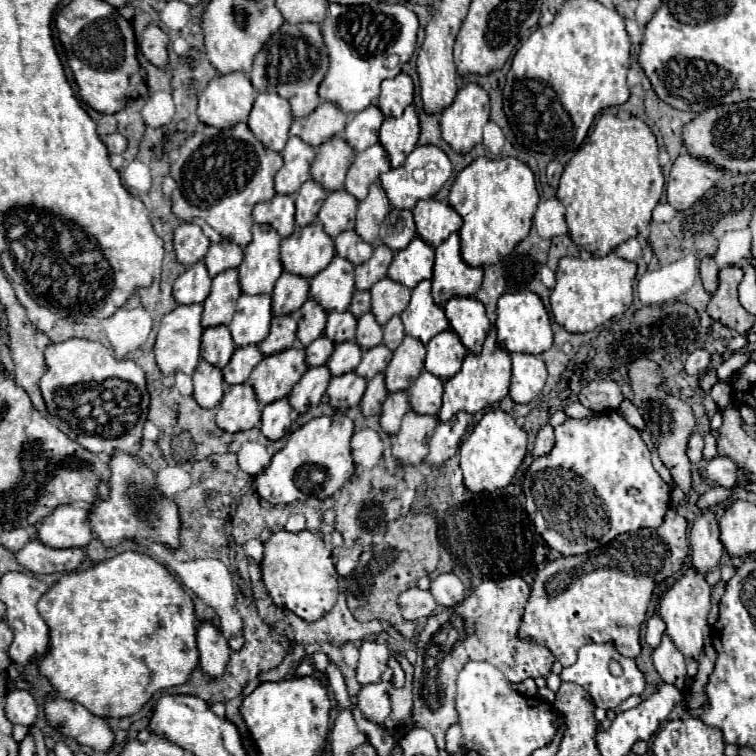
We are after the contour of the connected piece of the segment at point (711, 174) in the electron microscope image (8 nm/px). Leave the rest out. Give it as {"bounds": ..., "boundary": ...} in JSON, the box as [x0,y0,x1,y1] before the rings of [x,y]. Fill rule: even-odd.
{"bounds":[667,154,723,210],"boundary":[[[687,154],[679,156],[673,164],[671,170],[671,182],[667,184],[667,202],[675,208],[675,210],[687,210],[691,208],[691,204],[695,204],[719,178],[723,176],[723,170],[717,170],[713,164],[705,162],[705,160],[697,160],[697,158],[689,158]]]}

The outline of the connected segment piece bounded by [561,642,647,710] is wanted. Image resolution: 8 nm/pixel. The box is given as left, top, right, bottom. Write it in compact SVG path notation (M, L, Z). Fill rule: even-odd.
M591 642L591 644L585 644L585 646L579 650L577 662L575 662L573 666L563 668L561 680L563 680L563 682L575 682L575 684L583 686L583 688L589 692L589 696L593 698L595 706L605 708L605 710L609 710L609 708L615 710L615 708L617 708L623 700L627 700L631 694L643 694L643 690L645 690L645 686L647 686L645 676L643 676L641 670L637 668L635 660L633 660L633 658L627 658L627 656L621 656L611 642L605 642L605 644L593 644L593 642ZM611 658L615 658L615 660L621 662L621 666L623 666L623 676L615 678L615 676L609 674L609 660L611 660Z

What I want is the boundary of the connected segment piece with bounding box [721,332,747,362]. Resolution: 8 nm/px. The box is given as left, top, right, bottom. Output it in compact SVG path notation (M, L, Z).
M733 334L733 338L731 338L731 342L727 344L727 348L725 348L725 352L721 354L721 362L725 362L725 360L729 360L737 350L741 350L741 348L745 348L747 346L747 338L745 336L741 336L741 334Z

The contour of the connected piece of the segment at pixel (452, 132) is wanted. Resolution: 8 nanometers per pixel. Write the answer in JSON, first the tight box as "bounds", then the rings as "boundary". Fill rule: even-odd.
{"bounds":[441,84,489,154],"boundary":[[[467,84],[459,90],[453,104],[441,112],[443,140],[455,152],[469,154],[481,142],[481,132],[487,122],[489,94],[477,84]]]}

